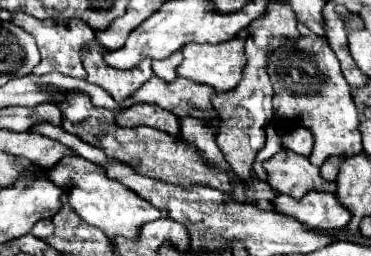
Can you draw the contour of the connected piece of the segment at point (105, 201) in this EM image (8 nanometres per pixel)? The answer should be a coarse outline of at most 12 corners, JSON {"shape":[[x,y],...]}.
{"shape":[[66,155],[48,175],[70,207],[108,237],[134,237],[164,211]]}

